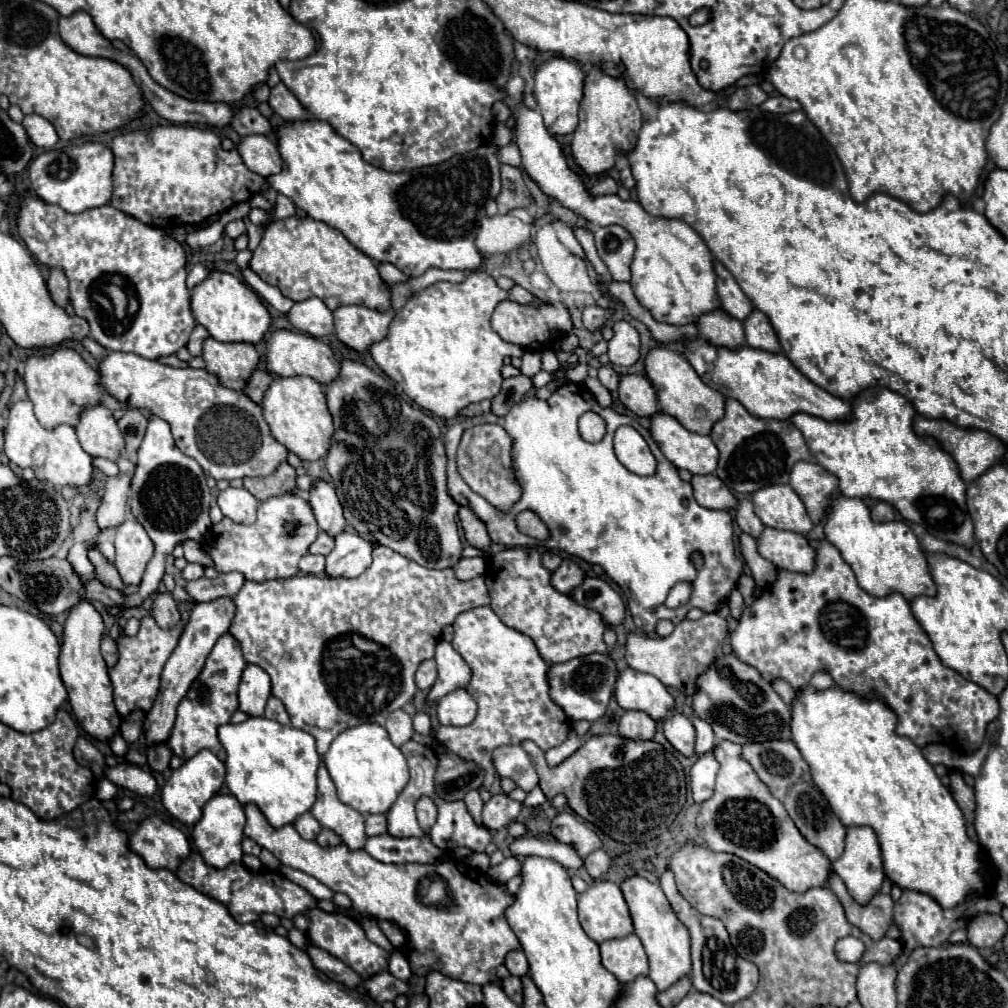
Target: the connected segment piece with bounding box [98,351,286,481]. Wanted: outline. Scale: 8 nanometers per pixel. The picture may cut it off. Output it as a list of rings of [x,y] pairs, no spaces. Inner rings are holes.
[[[108,351],[98,361],[98,385],[112,395],[116,401],[144,409],[160,419],[164,419],[172,427],[172,435],[176,439],[178,449],[196,459],[206,475],[218,479],[244,479],[244,477],[266,477],[274,473],[274,469],[286,461],[286,447],[276,443],[270,435],[270,427],[262,417],[262,407],[254,401],[250,401],[244,393],[226,389],[218,383],[218,377],[208,373],[206,369],[174,369],[168,365],[162,365],[158,361],[148,361],[136,353],[124,353],[124,351]]]

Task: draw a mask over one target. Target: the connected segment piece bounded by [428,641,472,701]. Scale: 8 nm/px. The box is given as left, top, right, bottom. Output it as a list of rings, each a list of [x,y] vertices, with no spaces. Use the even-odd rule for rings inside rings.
[[[440,641],[436,645],[434,659],[438,663],[438,679],[436,679],[434,687],[430,689],[430,695],[428,695],[430,701],[438,701],[446,693],[450,693],[458,687],[466,687],[470,683],[472,671],[468,667],[468,663],[464,663],[464,659],[454,651],[454,647],[448,641]]]

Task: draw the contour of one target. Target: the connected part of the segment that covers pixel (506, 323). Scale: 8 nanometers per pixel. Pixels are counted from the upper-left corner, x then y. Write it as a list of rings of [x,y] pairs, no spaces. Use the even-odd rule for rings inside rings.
[[[502,301],[498,303],[498,307],[494,309],[492,315],[492,329],[506,341],[506,343],[514,343],[520,347],[532,347],[530,351],[544,351],[550,343],[554,343],[552,339],[560,339],[562,335],[568,335],[574,327],[572,327],[572,319],[570,319],[570,311],[566,305],[562,303],[540,303],[540,305],[520,305],[514,301]]]

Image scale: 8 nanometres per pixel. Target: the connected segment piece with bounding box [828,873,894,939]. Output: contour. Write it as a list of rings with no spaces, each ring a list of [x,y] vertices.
[[[830,873],[828,887],[840,899],[840,903],[842,903],[842,907],[846,911],[846,919],[854,927],[858,927],[860,931],[864,931],[872,939],[882,939],[886,935],[886,931],[888,931],[888,927],[892,923],[892,907],[894,907],[894,901],[890,899],[890,895],[876,893],[866,905],[858,905],[848,895],[846,885],[842,883],[842,879],[836,873]]]

